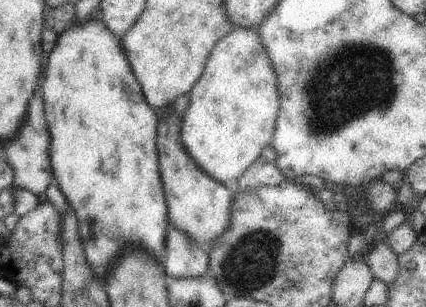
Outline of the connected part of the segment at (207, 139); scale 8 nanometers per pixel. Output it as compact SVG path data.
M235 27L211 51L199 80L191 87L190 105L182 116L180 135L187 152L195 162L216 181L224 185L236 184L238 178L261 157L271 139L279 114L279 89L272 60L267 54L257 29Z

